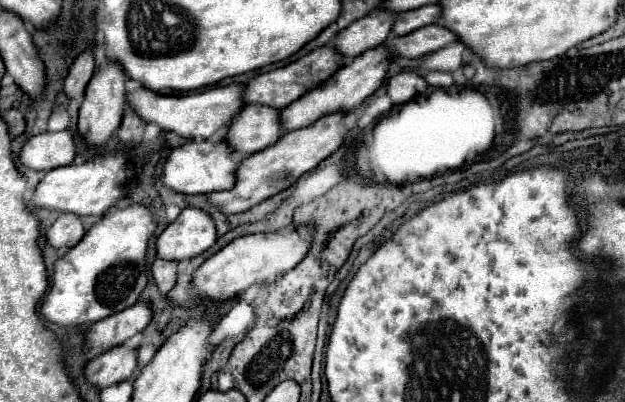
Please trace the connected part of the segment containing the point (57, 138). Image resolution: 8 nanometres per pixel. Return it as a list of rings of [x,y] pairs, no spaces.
[[[70,130],[42,132],[32,136],[20,150],[20,162],[32,170],[54,170],[72,164],[76,146]]]

